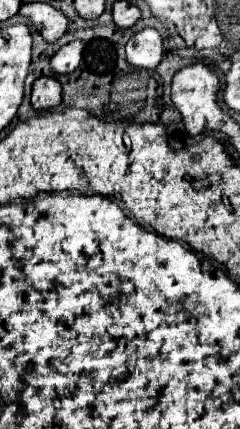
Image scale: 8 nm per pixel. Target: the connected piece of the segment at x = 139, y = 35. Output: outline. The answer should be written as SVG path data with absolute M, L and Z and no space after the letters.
M156 28L136 32L126 44L126 58L136 68L156 68L164 56L162 36Z

